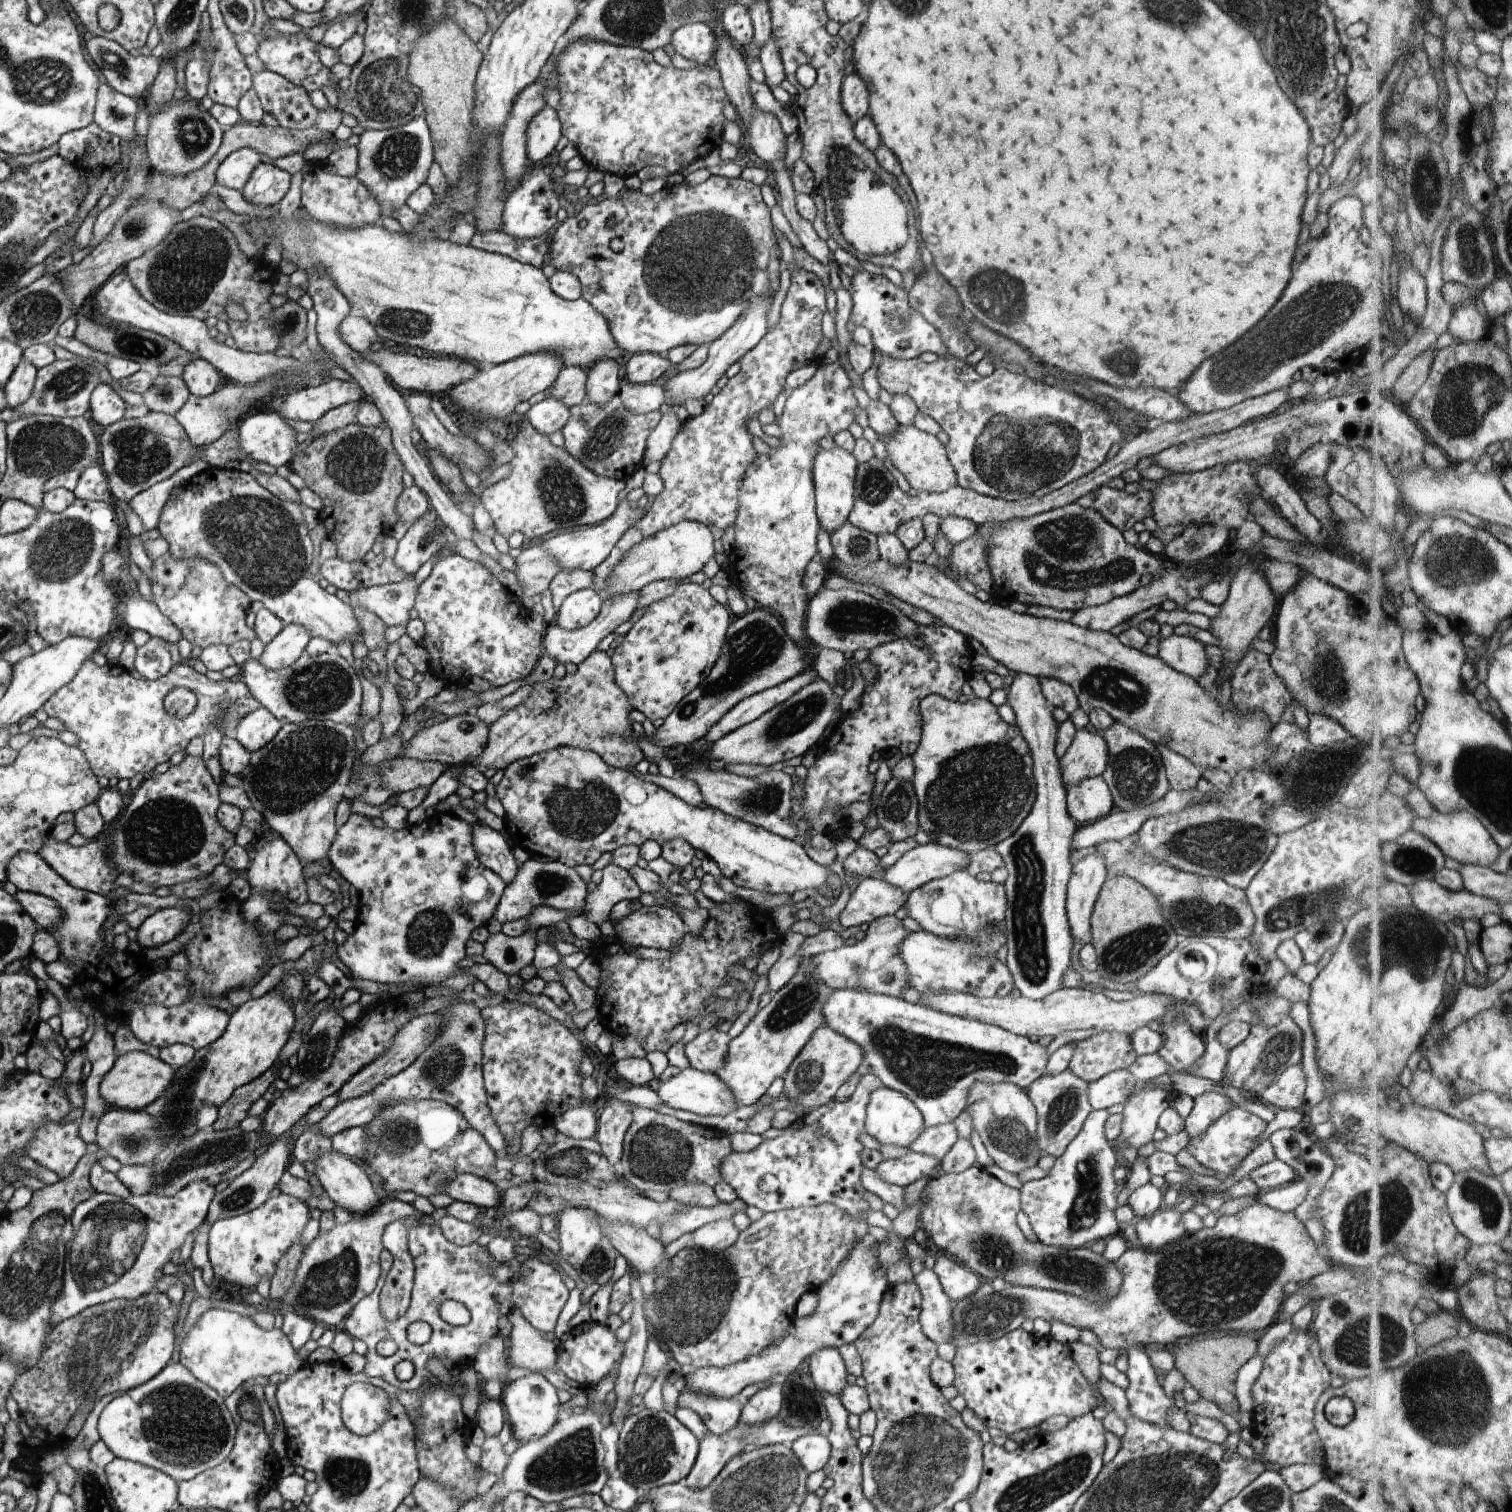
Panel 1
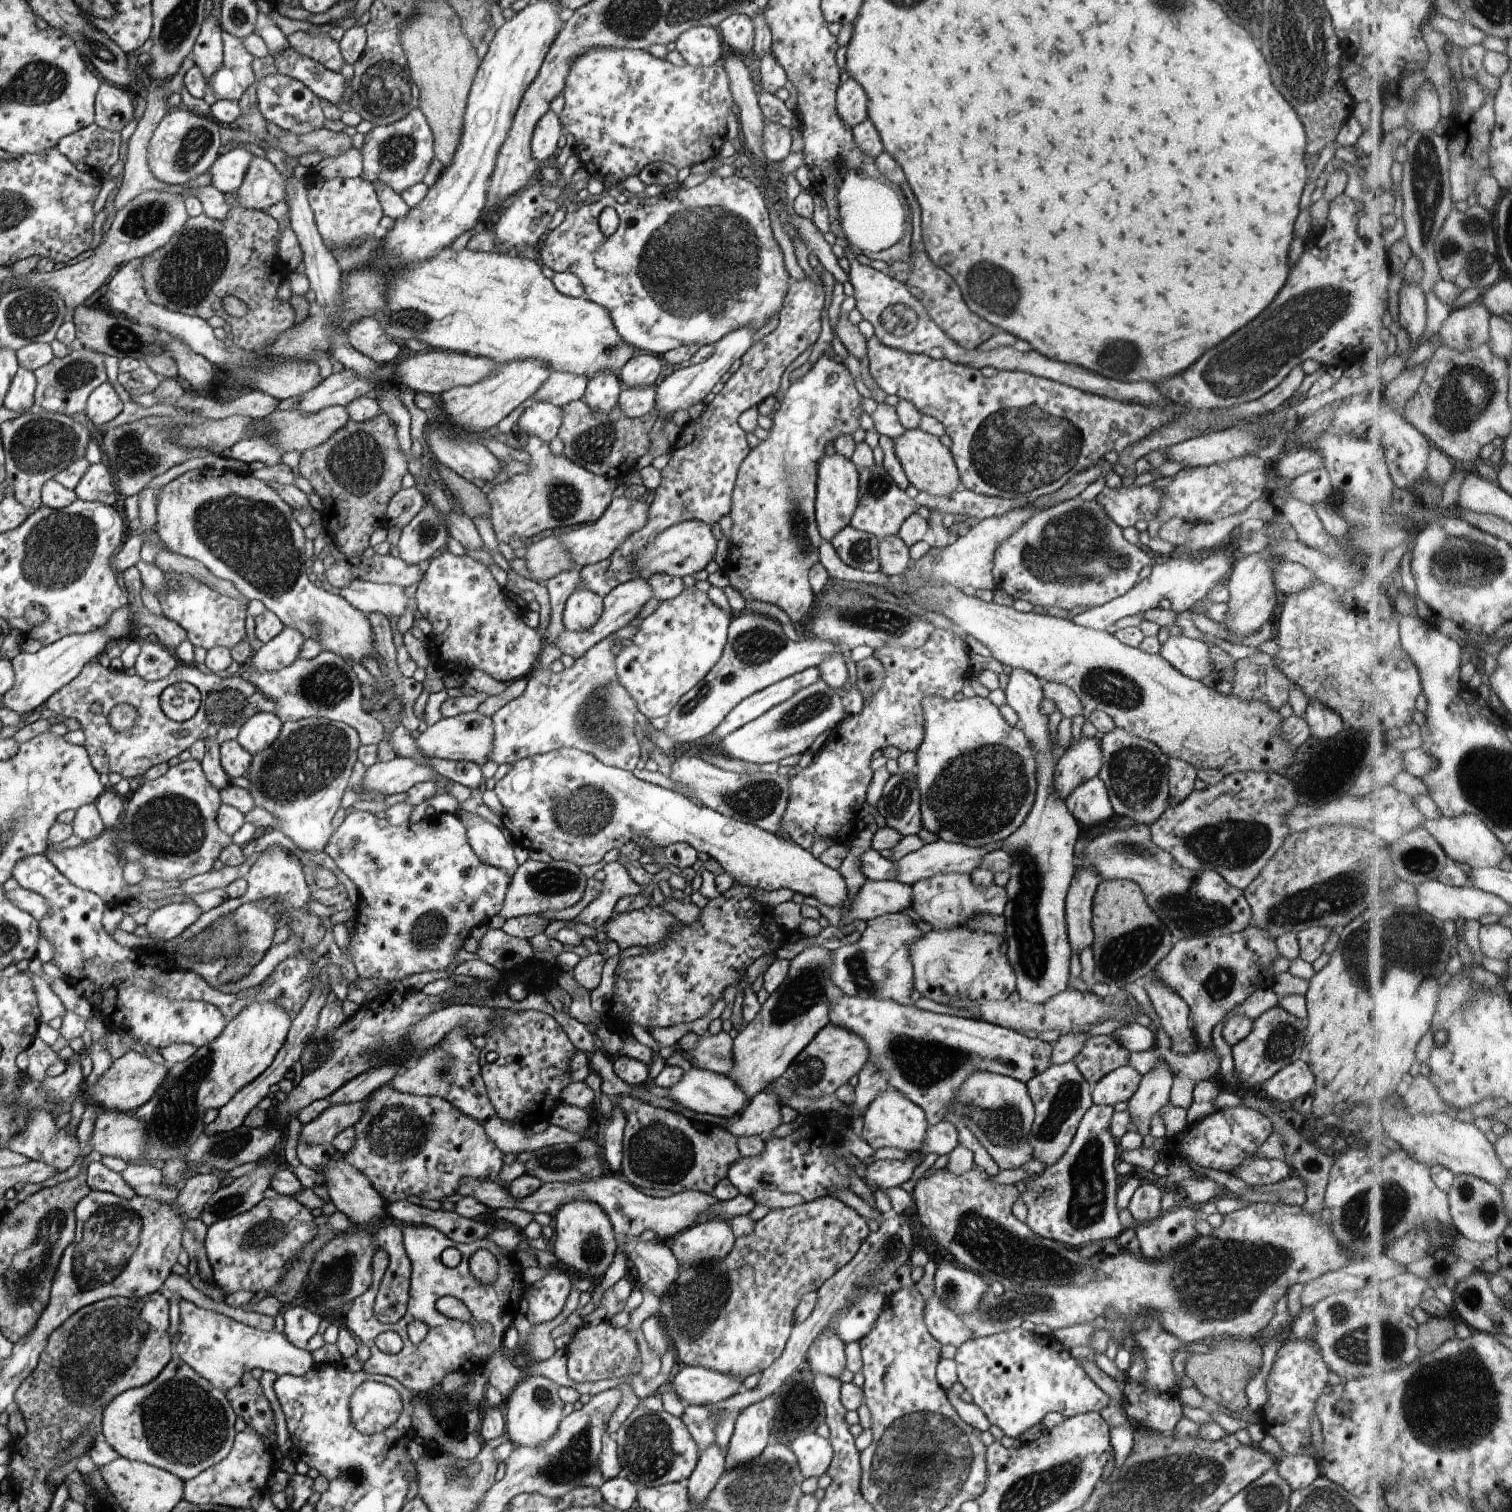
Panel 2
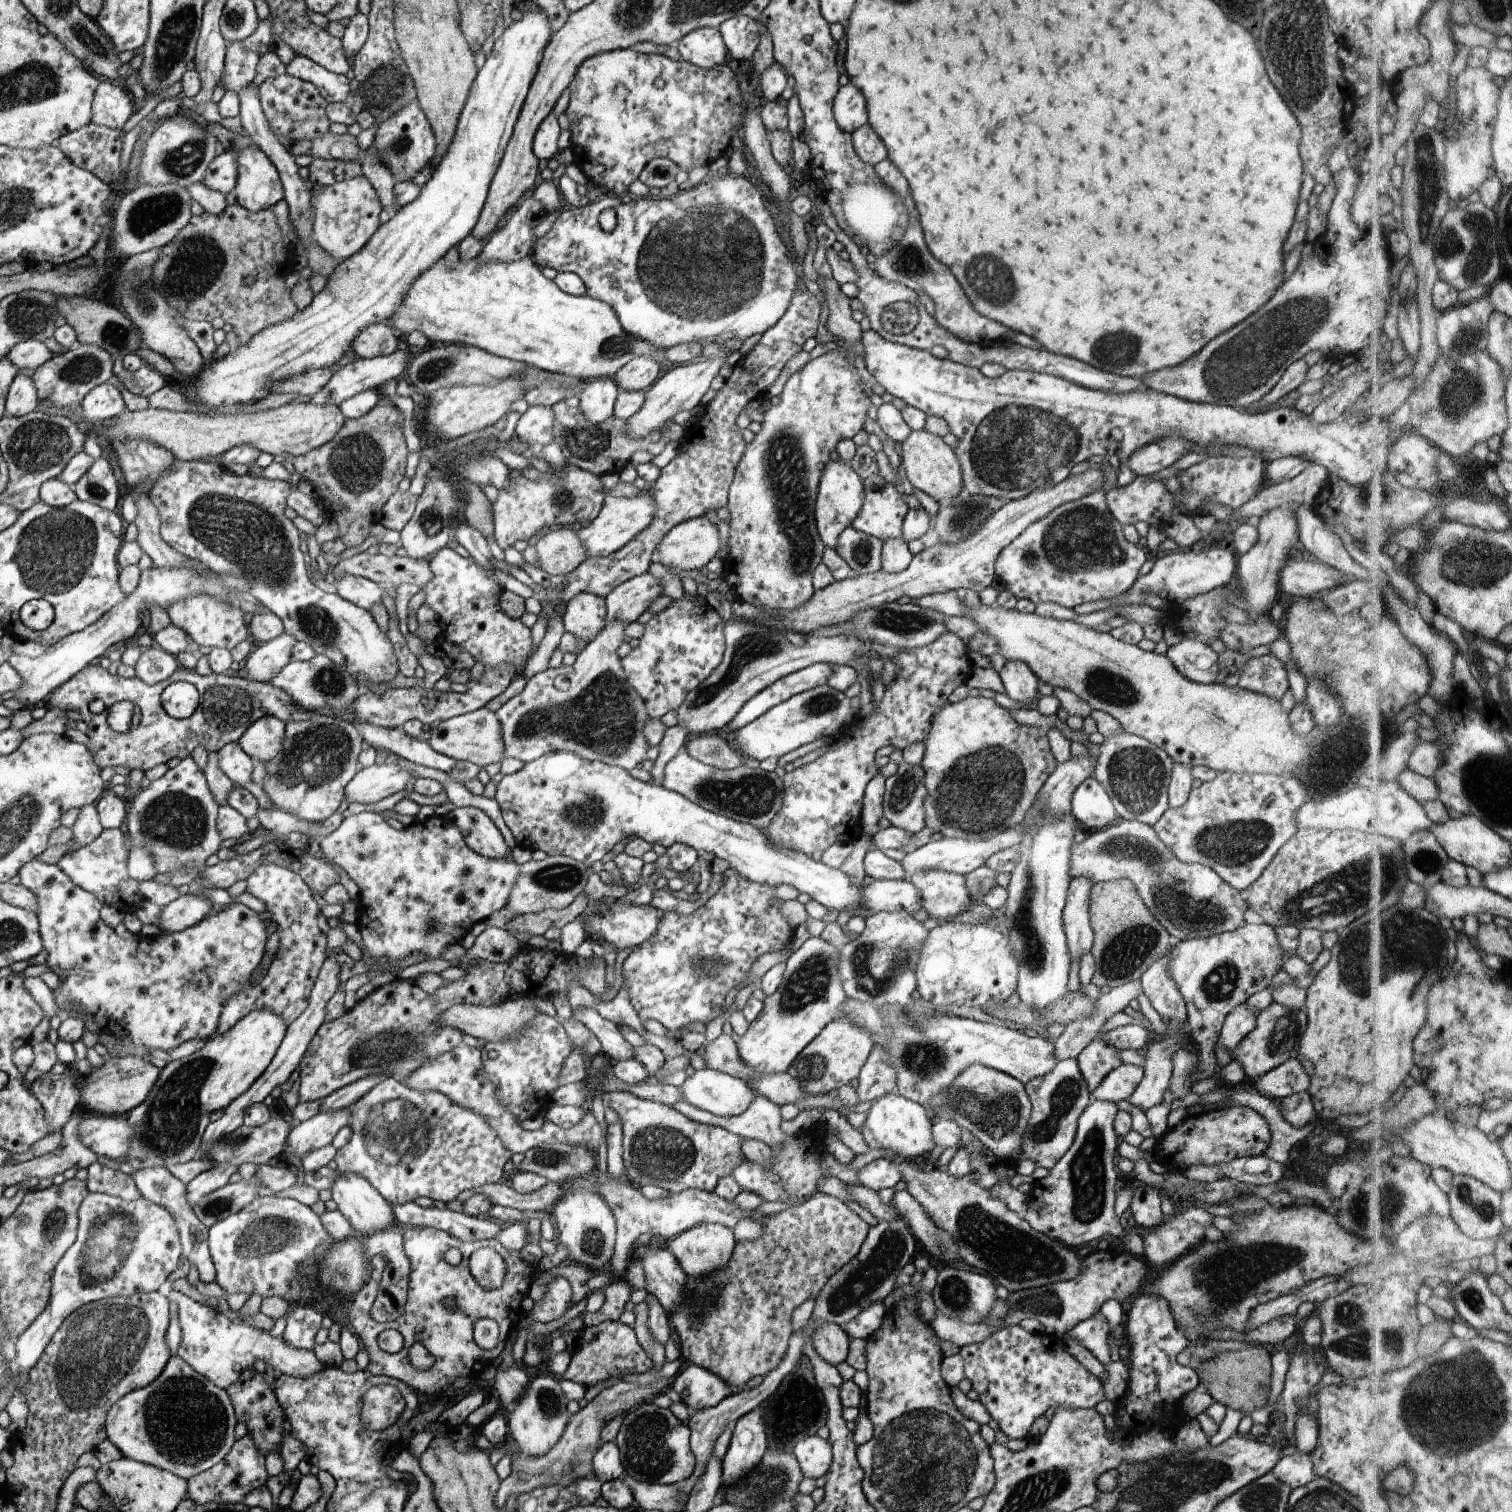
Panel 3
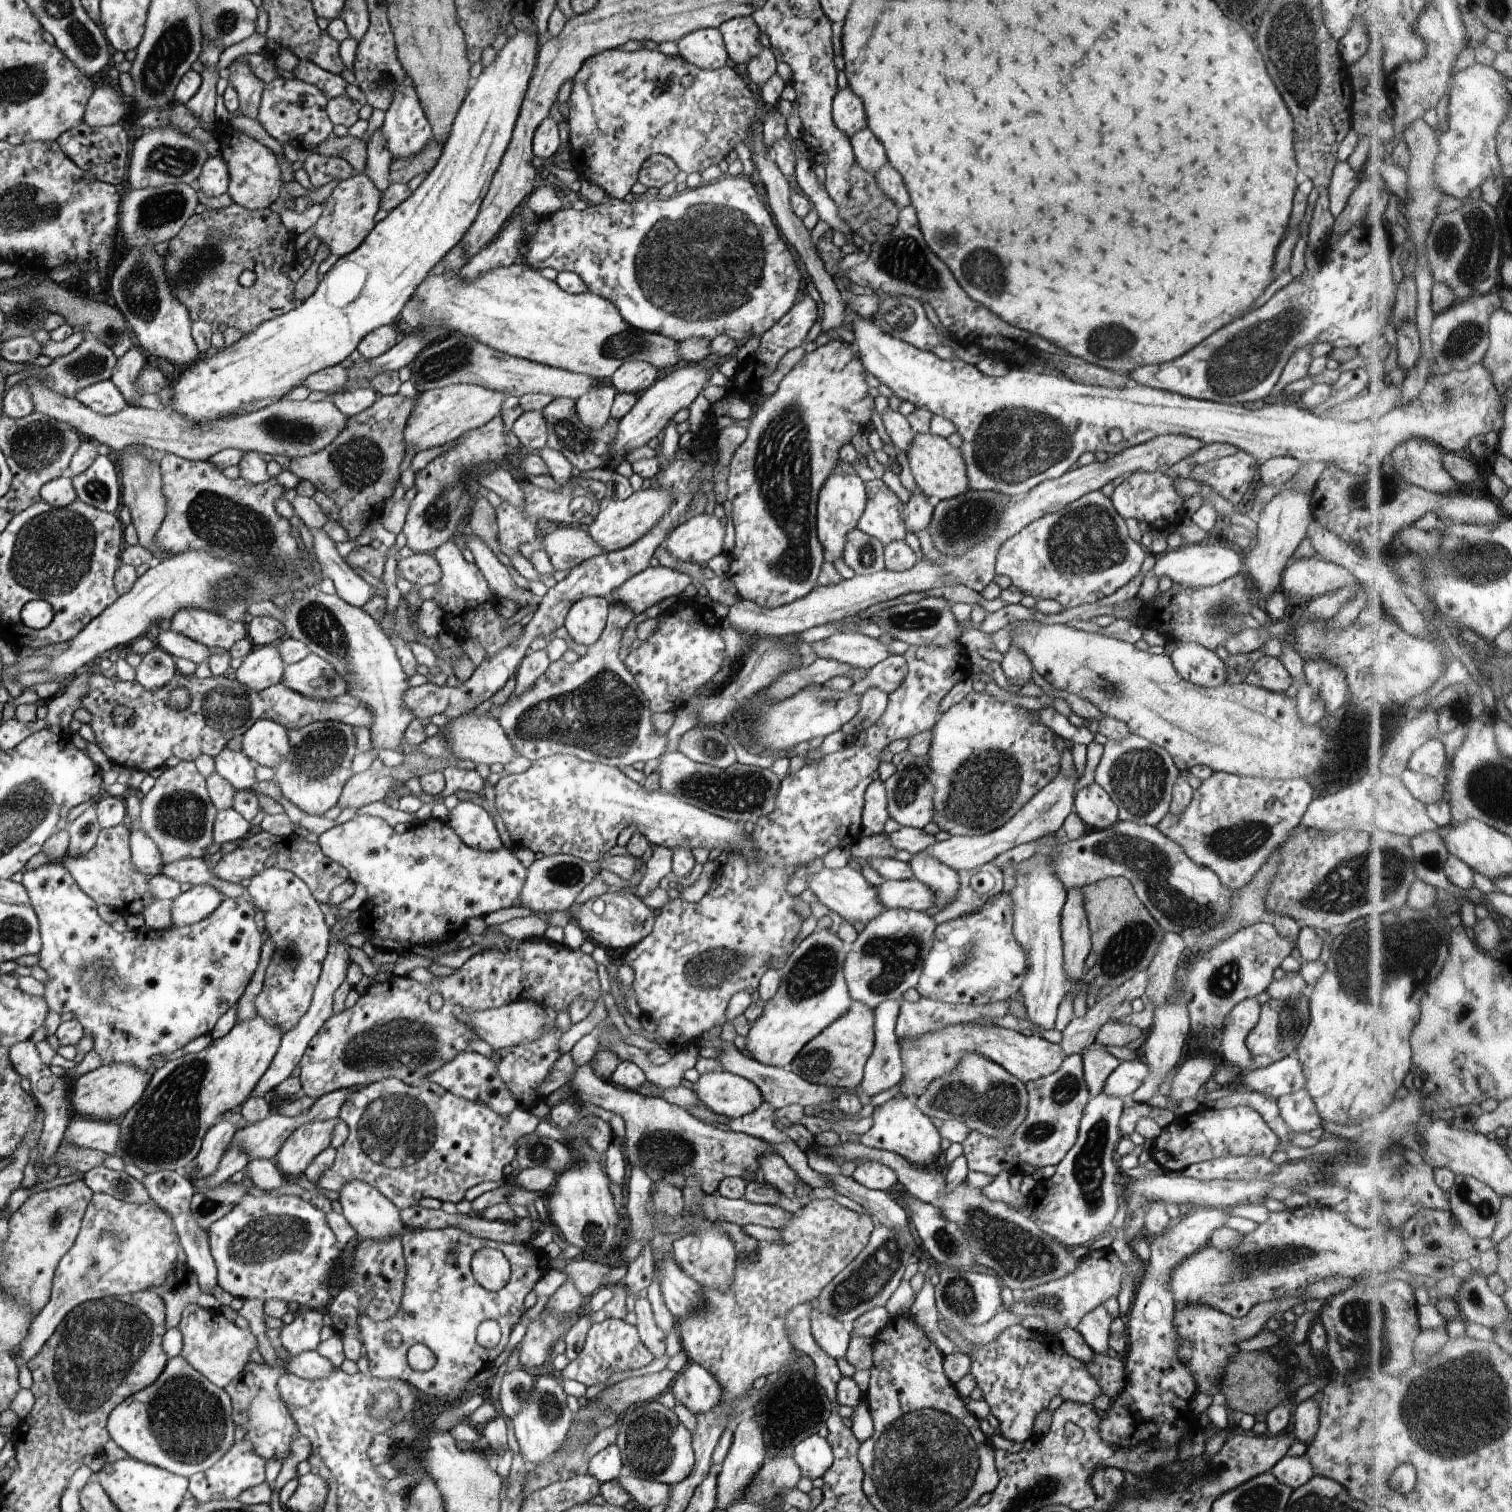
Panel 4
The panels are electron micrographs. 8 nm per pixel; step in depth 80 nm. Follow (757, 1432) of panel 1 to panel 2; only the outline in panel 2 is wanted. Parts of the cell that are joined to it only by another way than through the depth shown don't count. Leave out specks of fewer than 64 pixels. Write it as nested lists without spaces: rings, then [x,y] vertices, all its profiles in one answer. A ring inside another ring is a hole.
[[[712,1442],[699,1456],[694,1473],[685,1481],[687,1492],[694,1505],[704,1503],[710,1490],[716,1486],[726,1471],[726,1453],[716,1442]]]

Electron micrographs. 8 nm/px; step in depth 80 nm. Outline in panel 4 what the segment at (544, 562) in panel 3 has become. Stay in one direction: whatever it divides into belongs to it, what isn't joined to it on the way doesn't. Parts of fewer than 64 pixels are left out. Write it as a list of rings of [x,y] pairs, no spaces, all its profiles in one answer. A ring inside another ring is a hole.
[[[572,525],[548,533],[538,547],[548,554],[554,571],[572,570],[574,566],[604,553],[584,530]]]

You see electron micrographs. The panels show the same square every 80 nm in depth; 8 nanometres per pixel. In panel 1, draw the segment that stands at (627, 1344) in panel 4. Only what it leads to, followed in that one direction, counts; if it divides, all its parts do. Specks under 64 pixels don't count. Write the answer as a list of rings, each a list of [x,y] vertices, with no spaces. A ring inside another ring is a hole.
[[[593,1322],[574,1327],[569,1333],[568,1339],[557,1348],[556,1366],[568,1379],[586,1387],[587,1391],[594,1389],[618,1362],[621,1363],[625,1344],[618,1342],[615,1332],[606,1325]]]

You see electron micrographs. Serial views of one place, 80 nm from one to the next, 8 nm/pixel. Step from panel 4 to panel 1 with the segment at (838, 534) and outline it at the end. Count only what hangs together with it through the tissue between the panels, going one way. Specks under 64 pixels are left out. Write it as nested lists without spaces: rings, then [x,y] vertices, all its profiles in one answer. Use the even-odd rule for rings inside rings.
[[[836,446],[830,450],[820,449],[814,458],[812,476],[815,490],[816,515],[821,528],[832,535],[842,524],[854,507],[854,478],[857,468],[856,458],[844,448]]]

